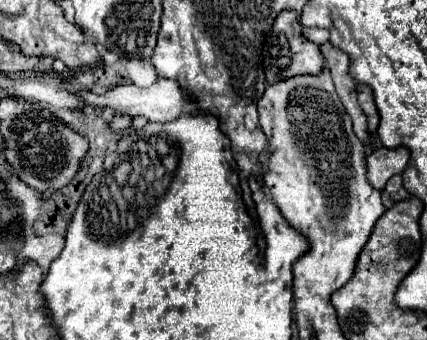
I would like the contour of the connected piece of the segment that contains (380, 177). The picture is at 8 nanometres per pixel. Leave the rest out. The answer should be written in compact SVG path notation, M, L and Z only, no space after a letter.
M376 148L370 152L370 156L366 158L368 162L368 182L376 188L376 190L382 190L384 184L400 174L406 164L410 160L410 152L408 148Z

